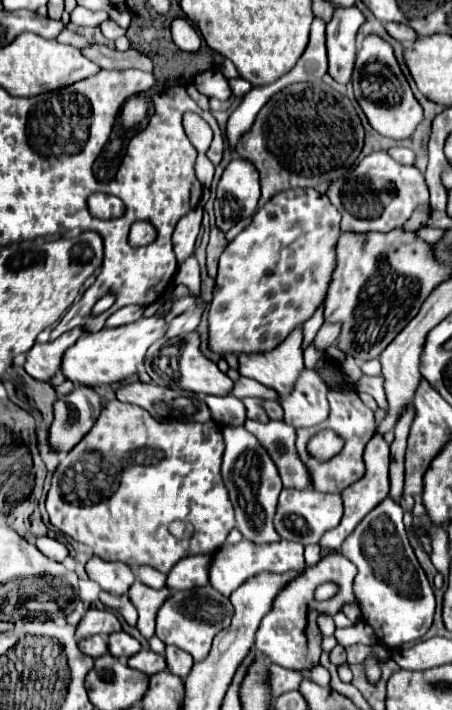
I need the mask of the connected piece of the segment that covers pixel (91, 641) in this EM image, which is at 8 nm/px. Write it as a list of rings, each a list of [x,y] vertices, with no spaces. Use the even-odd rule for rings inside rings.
[[[98,636],[98,638],[86,638],[80,642],[80,650],[88,656],[92,656],[94,660],[100,658],[102,654],[108,652],[108,638],[106,636]]]

